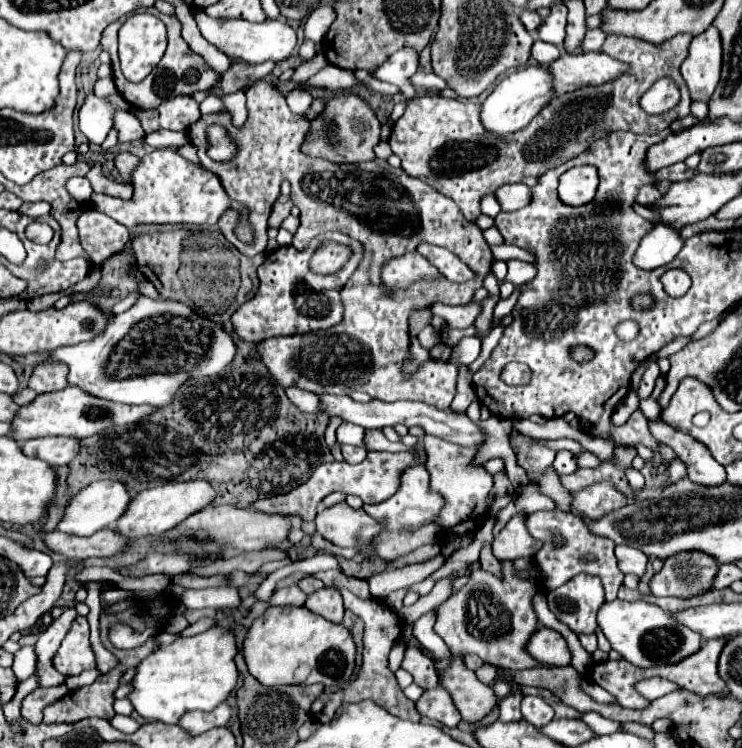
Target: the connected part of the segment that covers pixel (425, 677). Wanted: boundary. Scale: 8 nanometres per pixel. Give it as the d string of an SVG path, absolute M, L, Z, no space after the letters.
M406 648L406 658L402 662L402 668L408 670L412 676L414 676L414 682L428 690L428 688L434 688L438 686L438 674L436 674L436 668L432 664L430 658L426 658L424 654L420 654L418 650L414 648Z

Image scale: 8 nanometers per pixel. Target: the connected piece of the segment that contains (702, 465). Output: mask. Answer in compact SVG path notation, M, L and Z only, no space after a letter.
M648 422L648 427L658 442L668 444L686 464L688 478L692 482L702 486L718 486L726 480L724 466L710 456L710 450L704 444L698 444L698 440L686 436L686 432L674 430L664 422Z

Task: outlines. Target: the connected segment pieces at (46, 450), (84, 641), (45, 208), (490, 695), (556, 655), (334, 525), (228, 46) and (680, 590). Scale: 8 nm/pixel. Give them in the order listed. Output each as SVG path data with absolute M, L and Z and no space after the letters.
M66 436L32 438L22 444L22 450L26 456L46 460L50 466L64 466L78 454L78 440Z
M77 616L62 640L62 646L58 648L54 656L54 666L64 674L64 676L76 676L84 670L94 668L94 652L90 648L90 627L87 617Z
M34 202L34 204L22 204L18 208L24 216L32 216L32 218L38 218L42 214L48 214L50 212L50 204L48 202Z
M454 656L452 666L440 674L440 684L452 694L462 720L468 724L484 720L498 706L498 696L492 686L482 684L458 656Z
M540 626L538 632L532 636L532 640L528 642L528 652L536 660L554 666L568 666L572 662L572 652L564 636L544 626Z
M346 502L318 512L318 534L342 548L356 548L364 558L376 558L374 538L384 530L384 524L368 516L364 510L352 510Z
M198 12L196 24L198 24L202 36L210 44L214 44L228 58L234 58L234 60L246 62L246 64L260 64L266 60L272 60L272 62L286 60L296 46L296 32L284 20L266 20L262 24L254 24L254 22L246 22L246 20L210 18L204 12Z
M680 552L664 560L660 572L650 580L650 594L696 598L712 590L714 576L718 574L718 562L704 552Z

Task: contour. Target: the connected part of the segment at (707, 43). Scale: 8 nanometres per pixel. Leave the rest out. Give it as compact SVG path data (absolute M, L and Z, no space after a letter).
M710 26L706 32L692 38L686 60L682 62L682 76L690 88L692 100L708 102L718 80L722 66L720 32Z

